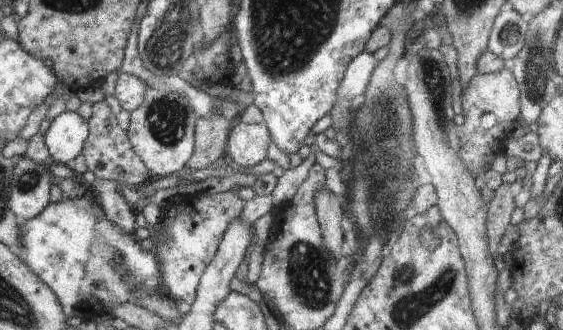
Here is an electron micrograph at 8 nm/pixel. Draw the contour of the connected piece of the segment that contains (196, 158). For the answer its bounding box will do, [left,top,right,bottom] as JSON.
[186,112,234,172]

